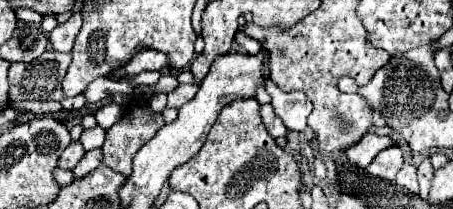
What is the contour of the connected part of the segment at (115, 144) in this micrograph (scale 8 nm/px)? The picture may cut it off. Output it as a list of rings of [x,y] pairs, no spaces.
[[[136,105],[107,130],[105,144],[101,146],[103,164],[123,176],[131,176],[133,156],[163,124],[165,120],[161,114],[153,112],[149,106]]]

